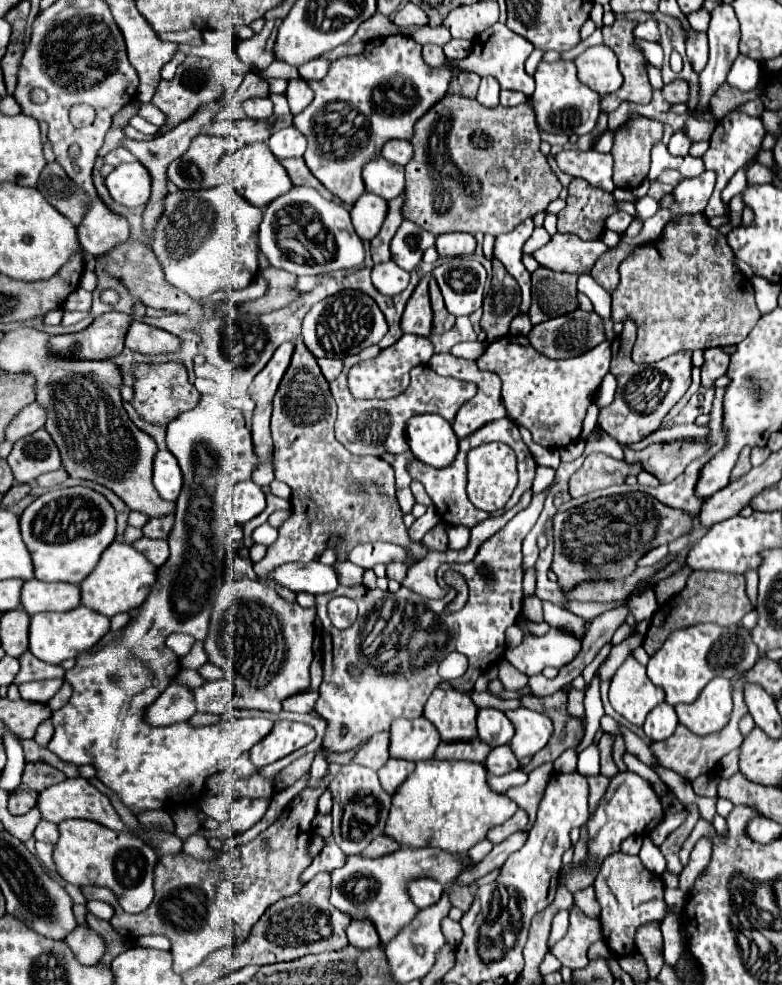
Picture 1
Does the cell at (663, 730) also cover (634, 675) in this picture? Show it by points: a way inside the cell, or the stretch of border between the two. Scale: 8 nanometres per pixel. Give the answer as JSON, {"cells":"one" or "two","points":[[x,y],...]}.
{"cells":"two","points":[[642,727],[651,710],[654,710],[655,706],[665,701]]}

